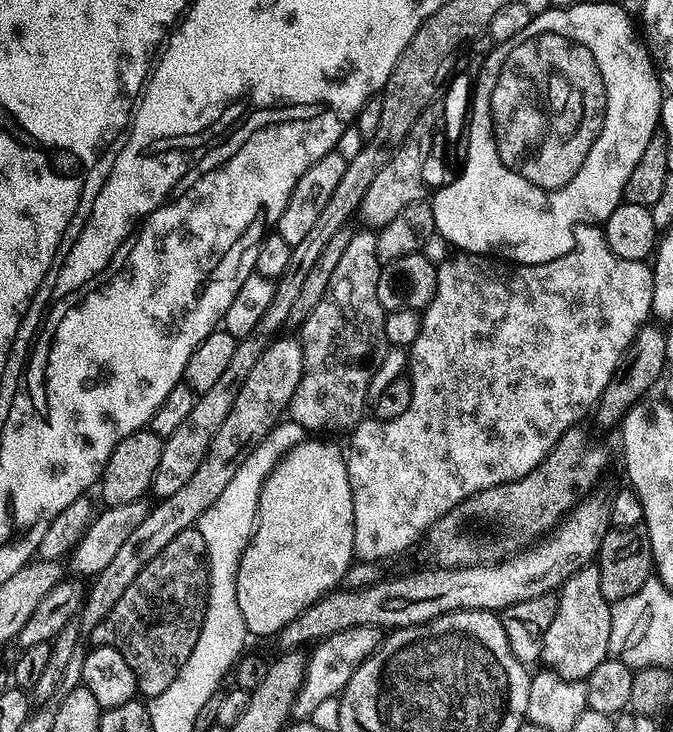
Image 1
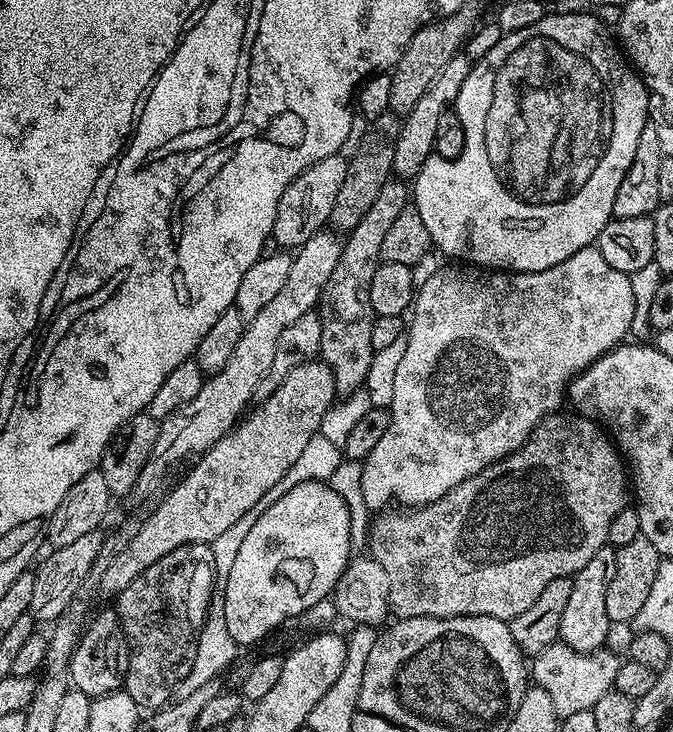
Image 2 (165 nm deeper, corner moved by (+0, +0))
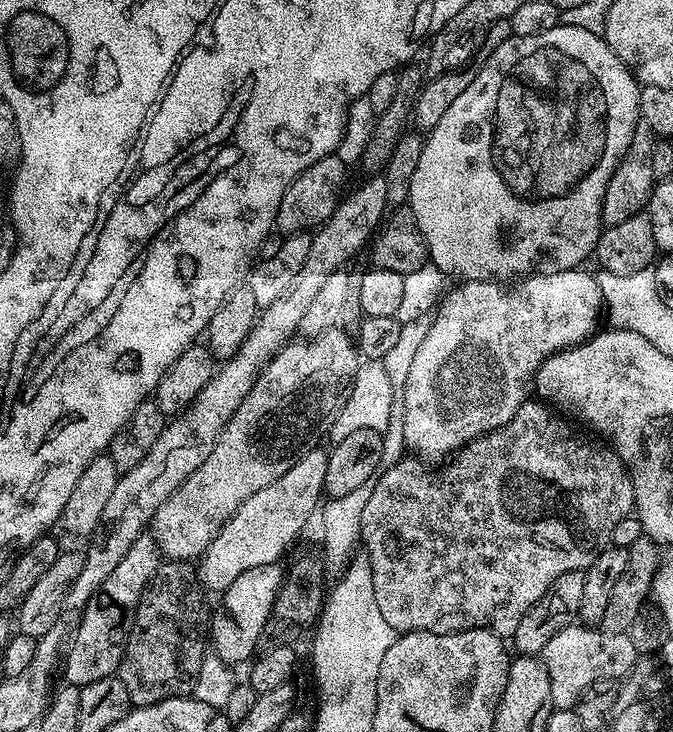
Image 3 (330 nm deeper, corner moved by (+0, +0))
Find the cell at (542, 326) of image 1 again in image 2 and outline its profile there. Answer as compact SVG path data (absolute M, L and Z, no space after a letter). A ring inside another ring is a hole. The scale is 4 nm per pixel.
M589 246L570 254L566 262L550 266L550 270L537 272L506 272L503 270L485 270L479 266L445 266L430 282L419 285L410 312L410 323L406 328L408 341L406 354L398 366L398 375L394 378L394 398L392 399L392 421L382 434L378 446L368 451L368 457L362 461L361 490L365 504L370 510L384 510L387 504L404 504L409 509L429 504L442 498L454 486L466 482L474 474L486 470L491 464L497 464L504 456L516 452L527 442L532 431L537 428L545 416L555 413L560 403L565 403L566 389L575 376L585 372L599 356L604 356L625 339L636 320L636 299L629 273L614 270L606 258L602 258L599 247Z

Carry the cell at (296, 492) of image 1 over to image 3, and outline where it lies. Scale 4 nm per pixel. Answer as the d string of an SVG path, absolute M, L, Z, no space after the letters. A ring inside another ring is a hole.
M279 563L258 566L254 570L246 570L222 594L224 600L220 609L210 620L210 648L215 656L222 658L222 662L229 666L237 666L245 660L251 661L257 655L256 643L264 632L268 620L273 619L272 607L282 583L282 568Z

